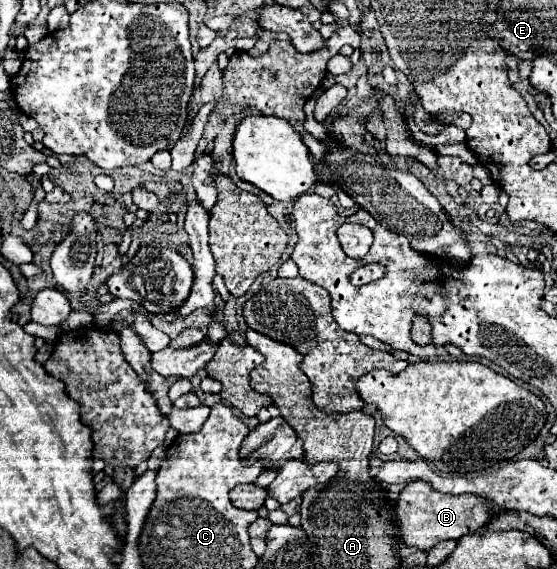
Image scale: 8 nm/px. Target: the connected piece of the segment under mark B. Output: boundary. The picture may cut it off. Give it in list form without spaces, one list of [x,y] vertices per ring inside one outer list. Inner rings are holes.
[[[413,480],[409,482],[399,500],[397,500],[397,514],[401,526],[401,540],[409,546],[417,546],[419,550],[431,550],[441,540],[459,540],[465,534],[477,532],[489,522],[491,502],[477,494],[443,494],[437,492],[429,482]]]

